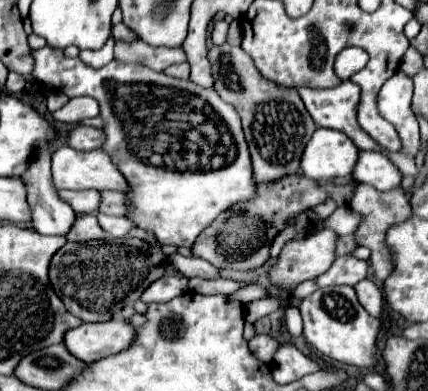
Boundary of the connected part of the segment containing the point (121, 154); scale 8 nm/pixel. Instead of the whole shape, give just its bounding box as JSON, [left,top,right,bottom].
[32,47,256,247]

